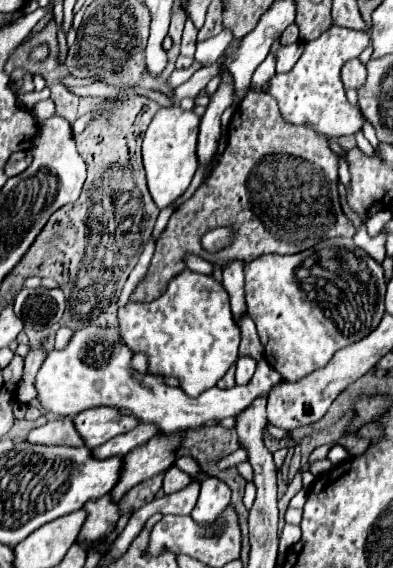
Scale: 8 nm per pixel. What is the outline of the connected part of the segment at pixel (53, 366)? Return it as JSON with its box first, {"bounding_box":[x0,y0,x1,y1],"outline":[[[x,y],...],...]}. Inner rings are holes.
{"bounding_box":[36,326,282,432],"outline":[[[86,326],[72,336],[64,350],[52,350],[46,356],[44,366],[40,366],[36,374],[36,398],[46,412],[56,416],[76,416],[94,406],[128,408],[138,420],[156,424],[162,432],[178,432],[204,426],[206,422],[236,418],[256,398],[266,396],[282,382],[282,376],[266,360],[260,360],[250,382],[228,390],[214,386],[208,392],[190,398],[180,388],[166,386],[162,376],[134,372],[130,368],[130,358],[132,352],[126,348],[116,328]]]}

